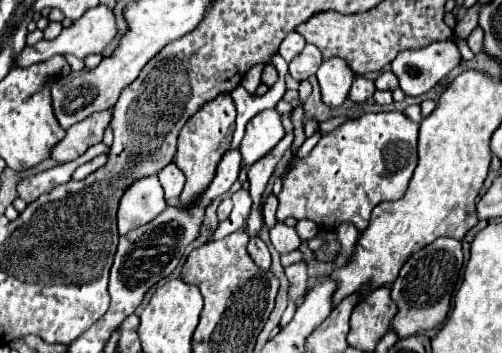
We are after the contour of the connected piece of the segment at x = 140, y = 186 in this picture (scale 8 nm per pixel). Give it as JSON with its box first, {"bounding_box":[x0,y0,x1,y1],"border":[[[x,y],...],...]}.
{"bounding_box":[117,175,167,237],"border":[[[157,175],[135,181],[125,191],[119,203],[119,211],[117,211],[119,235],[123,237],[133,227],[141,227],[153,221],[157,215],[161,215],[161,211],[165,211],[165,207],[167,207],[167,201],[161,191],[161,183]]]}

